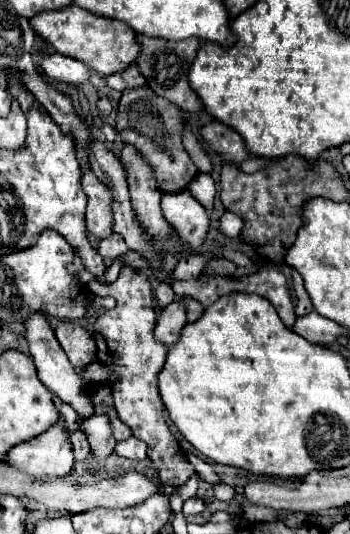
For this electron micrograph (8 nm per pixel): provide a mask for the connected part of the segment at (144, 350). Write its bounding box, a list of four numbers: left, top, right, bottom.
[87,267,195,487]

